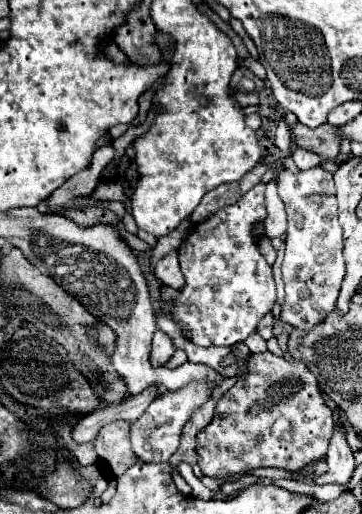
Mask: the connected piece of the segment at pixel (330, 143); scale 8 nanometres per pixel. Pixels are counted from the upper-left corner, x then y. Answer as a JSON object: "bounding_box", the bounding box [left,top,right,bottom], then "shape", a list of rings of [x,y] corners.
{"bounding_box":[292,123,340,159],"shape":[[[296,123],[292,127],[292,137],[296,141],[296,147],[314,151],[322,159],[334,159],[340,151],[340,139],[336,133],[336,127],[324,123],[322,127],[306,127],[302,123]]]}

